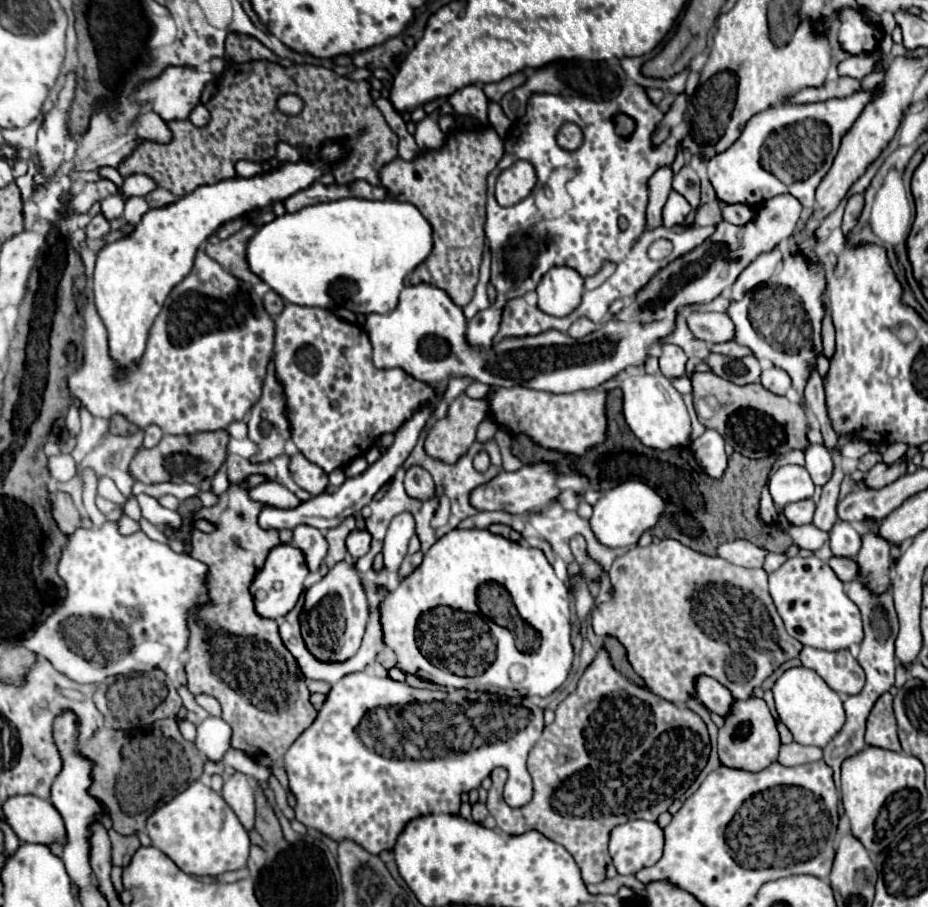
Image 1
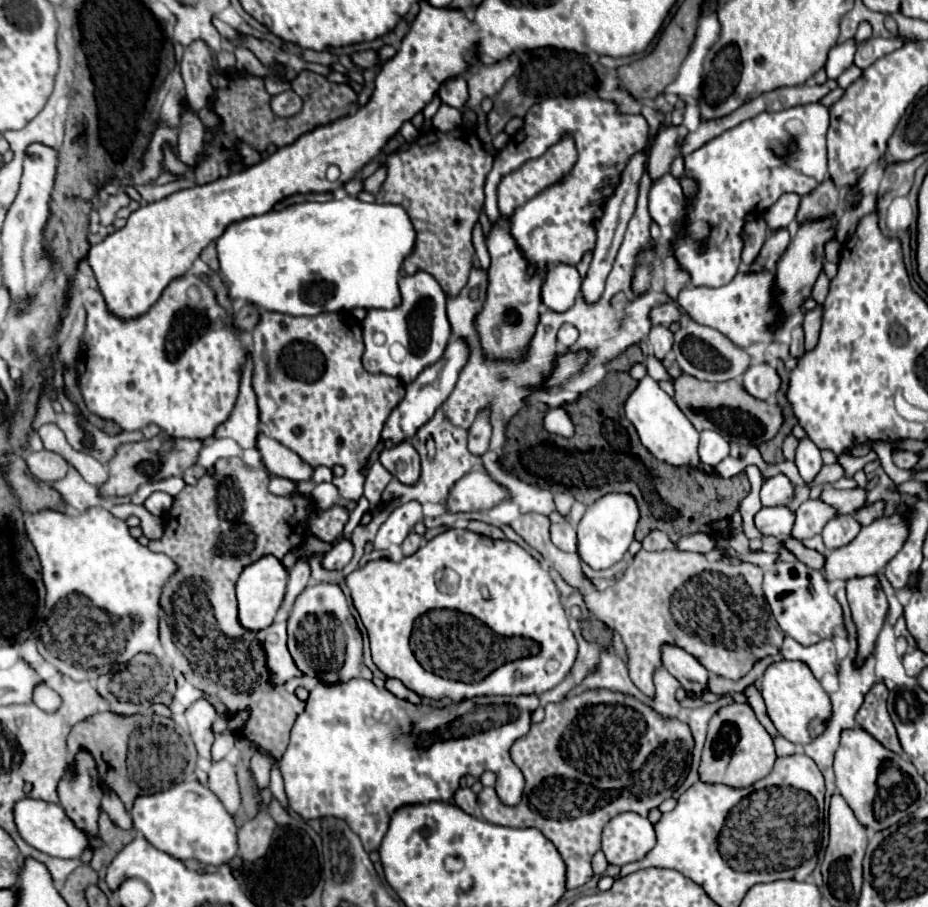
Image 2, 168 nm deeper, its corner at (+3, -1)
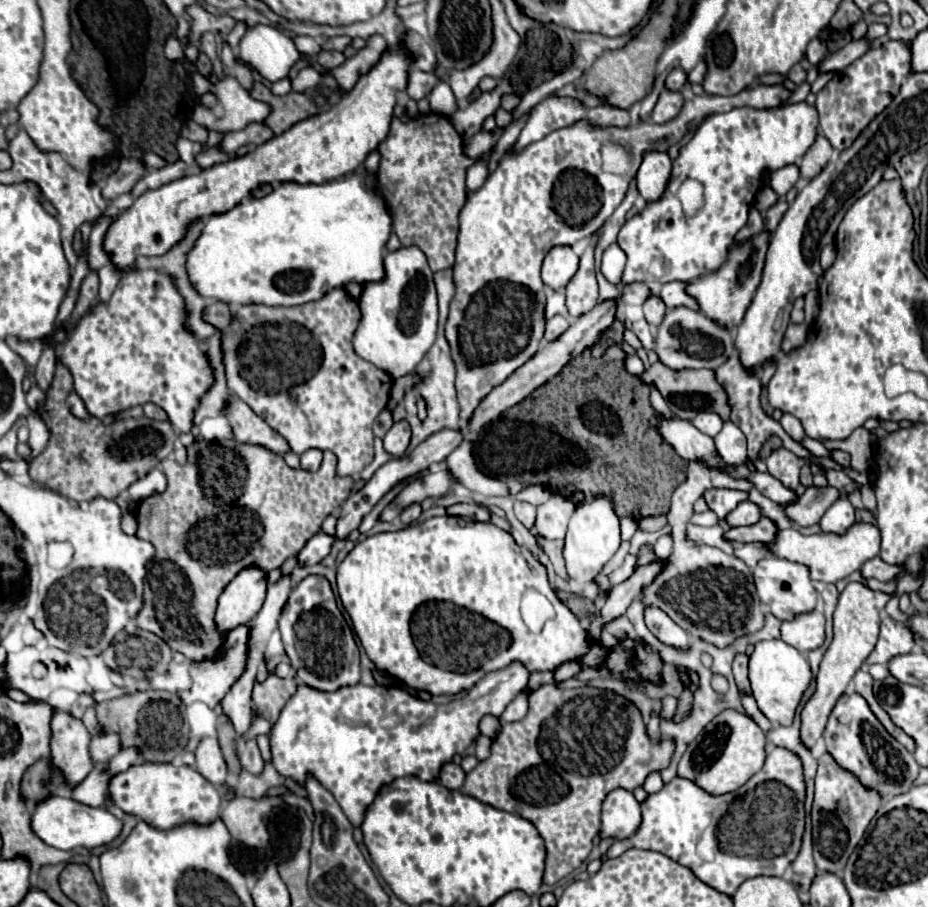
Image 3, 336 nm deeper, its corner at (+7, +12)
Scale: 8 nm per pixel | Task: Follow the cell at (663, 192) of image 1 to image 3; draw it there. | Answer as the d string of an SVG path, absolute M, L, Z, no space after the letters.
M662 90L662 94L660 94L660 98L658 98L658 104L656 104L656 108L652 110L652 120L656 122L656 124L660 124L660 122L668 122L668 120L672 120L680 110L682 110L682 106L684 106L684 96L682 96L682 92L672 92L672 90Z

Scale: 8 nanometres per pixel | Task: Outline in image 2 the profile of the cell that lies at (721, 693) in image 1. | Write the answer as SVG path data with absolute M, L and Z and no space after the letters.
M664 645L662 661L664 661L666 671L670 671L686 691L694 693L696 697L708 691L708 671L684 649Z

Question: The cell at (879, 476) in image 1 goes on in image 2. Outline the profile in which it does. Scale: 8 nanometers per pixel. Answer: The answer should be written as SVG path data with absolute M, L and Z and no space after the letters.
M828 487L822 493L822 501L834 505L838 509L838 513L846 515L846 513L852 513L854 509L858 509L858 507L864 505L864 501L866 501L866 489L856 487L856 489L848 489L848 491L836 491L836 489Z

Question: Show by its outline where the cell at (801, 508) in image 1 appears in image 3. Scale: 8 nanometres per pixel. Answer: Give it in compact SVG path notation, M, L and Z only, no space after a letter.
M740 502L732 512L728 512L724 516L724 520L720 520L720 524L726 524L726 526L752 526L760 520L760 508L752 502Z

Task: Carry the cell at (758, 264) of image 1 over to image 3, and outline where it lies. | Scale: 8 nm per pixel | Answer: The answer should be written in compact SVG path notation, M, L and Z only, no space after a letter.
M778 198L778 202L766 212L766 230L774 230L778 226L778 222L782 220L786 208L788 208L786 198Z

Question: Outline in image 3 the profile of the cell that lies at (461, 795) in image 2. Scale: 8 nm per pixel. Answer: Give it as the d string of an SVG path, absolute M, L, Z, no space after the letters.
M448 762L448 764L444 764L444 766L440 768L438 782L440 782L442 786L450 788L450 790L458 790L458 788L462 788L462 784L464 784L464 778L466 778L464 770L462 770L458 764L454 764L454 762Z

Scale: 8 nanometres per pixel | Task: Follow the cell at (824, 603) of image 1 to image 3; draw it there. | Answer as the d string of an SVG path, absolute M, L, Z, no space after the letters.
M774 556L762 558L754 572L754 584L760 602L778 618L778 620L792 620L798 612L812 612L818 602L818 592L808 578L808 568L804 564L796 564L790 560L774 560Z

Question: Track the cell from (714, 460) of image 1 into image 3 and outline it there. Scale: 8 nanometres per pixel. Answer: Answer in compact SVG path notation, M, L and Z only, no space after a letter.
M700 412L700 414L692 420L692 424L694 424L700 432L704 432L704 434L708 434L708 436L716 436L716 434L722 430L722 418L720 418L718 414L714 414L714 412Z

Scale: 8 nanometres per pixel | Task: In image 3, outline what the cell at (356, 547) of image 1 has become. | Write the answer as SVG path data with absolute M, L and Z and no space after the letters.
M322 532L314 534L298 552L298 564L302 564L302 566L318 564L324 556L328 556L332 544L334 544L334 536L328 536Z

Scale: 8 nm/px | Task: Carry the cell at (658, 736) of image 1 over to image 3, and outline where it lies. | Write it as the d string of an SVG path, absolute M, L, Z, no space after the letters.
M544 684L528 694L528 706L526 718L502 724L500 732L492 740L492 754L466 774L462 792L498 810L530 820L546 846L546 868L542 882L556 884L588 858L592 838L600 832L600 806L606 794L614 788L634 790L642 786L650 772L660 772L668 766L674 744L670 744L670 740L650 744L638 708L608 690L590 686L560 690L556 684Z

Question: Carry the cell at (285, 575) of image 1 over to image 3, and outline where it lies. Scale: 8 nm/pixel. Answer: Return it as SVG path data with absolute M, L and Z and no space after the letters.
M244 568L220 594L214 622L220 632L248 624L262 608L266 596L266 574L260 568Z

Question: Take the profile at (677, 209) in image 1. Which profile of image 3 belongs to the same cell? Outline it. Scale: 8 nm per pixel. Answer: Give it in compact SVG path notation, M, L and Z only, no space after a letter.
M666 152L644 154L644 160L636 174L638 192L642 194L642 198L658 200L658 196L662 196L670 180L670 168L672 168L672 160L668 158Z

